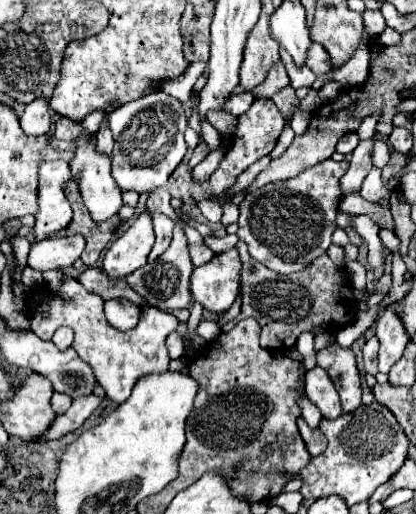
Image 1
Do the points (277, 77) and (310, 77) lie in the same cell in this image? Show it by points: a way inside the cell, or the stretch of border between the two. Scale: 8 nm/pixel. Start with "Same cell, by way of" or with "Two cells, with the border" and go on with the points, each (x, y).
Two cells, with the border (281, 62), (284, 63), (285, 69), (288, 73), (290, 79), (289, 86)

